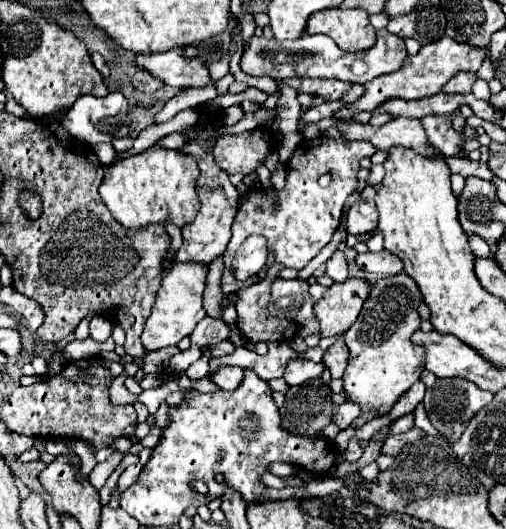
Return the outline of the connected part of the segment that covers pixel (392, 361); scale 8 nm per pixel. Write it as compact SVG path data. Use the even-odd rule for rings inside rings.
M401 271L393 277L383 277L371 285L371 293L353 323L353 327L343 335L351 351L349 365L343 375L347 399L357 401L361 409L377 409L385 415L393 403L415 383L423 371L423 361L413 357L413 353L403 353L403 313L419 313L417 305L423 303L421 291L413 279Z

